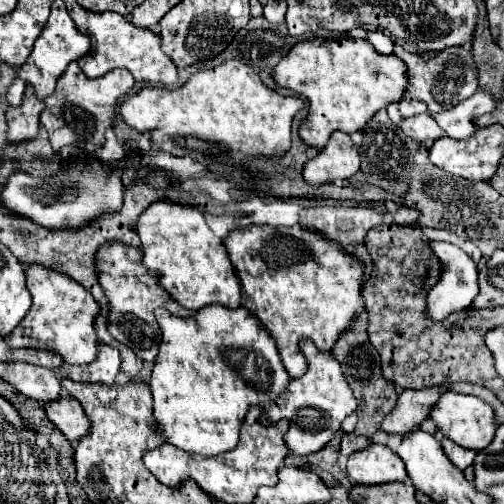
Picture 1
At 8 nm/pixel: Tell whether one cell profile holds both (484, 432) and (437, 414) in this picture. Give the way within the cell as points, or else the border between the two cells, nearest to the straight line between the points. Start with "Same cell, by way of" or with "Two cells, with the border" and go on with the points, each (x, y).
Same cell, by way of (480, 434), (470, 418)

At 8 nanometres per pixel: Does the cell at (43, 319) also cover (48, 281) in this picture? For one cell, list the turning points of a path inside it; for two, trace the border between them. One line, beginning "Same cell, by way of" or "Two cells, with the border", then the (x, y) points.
Same cell, by way of (48, 301)

